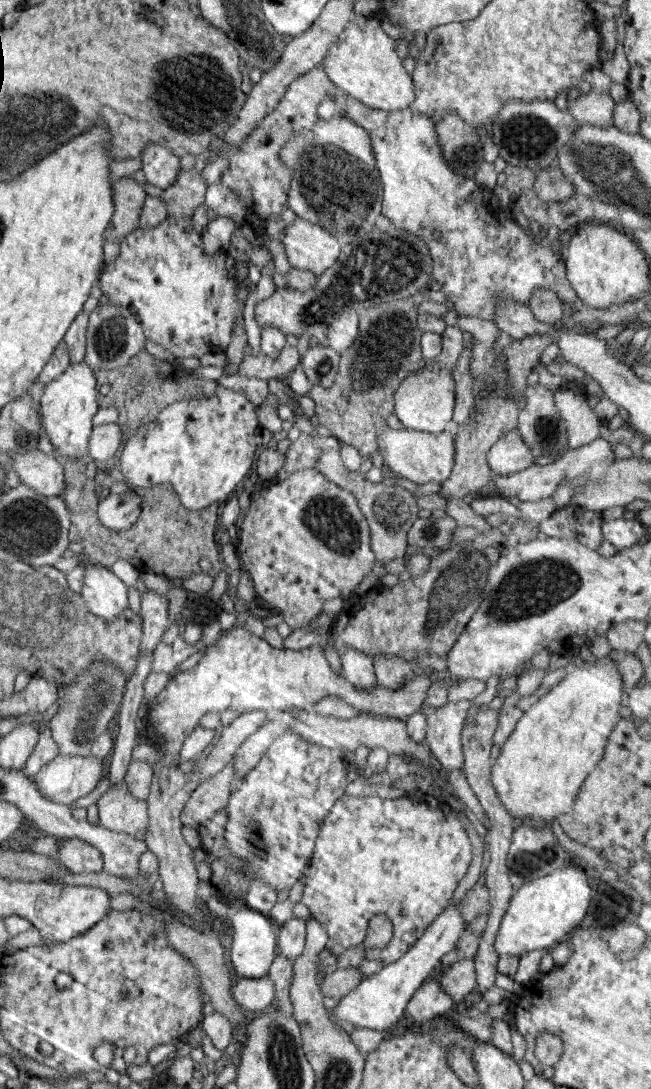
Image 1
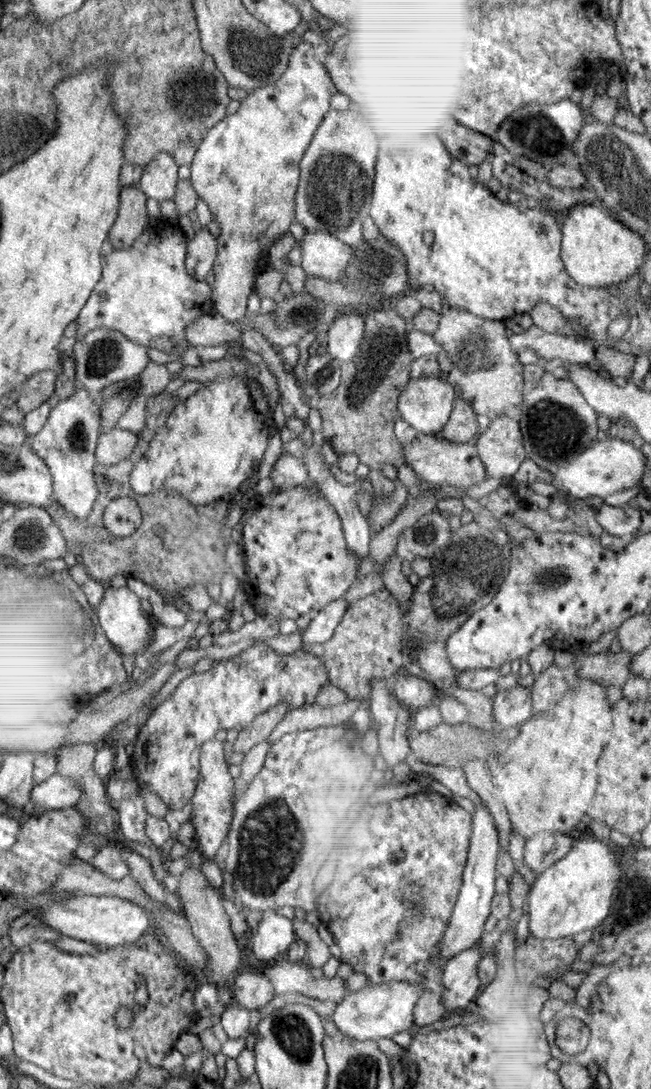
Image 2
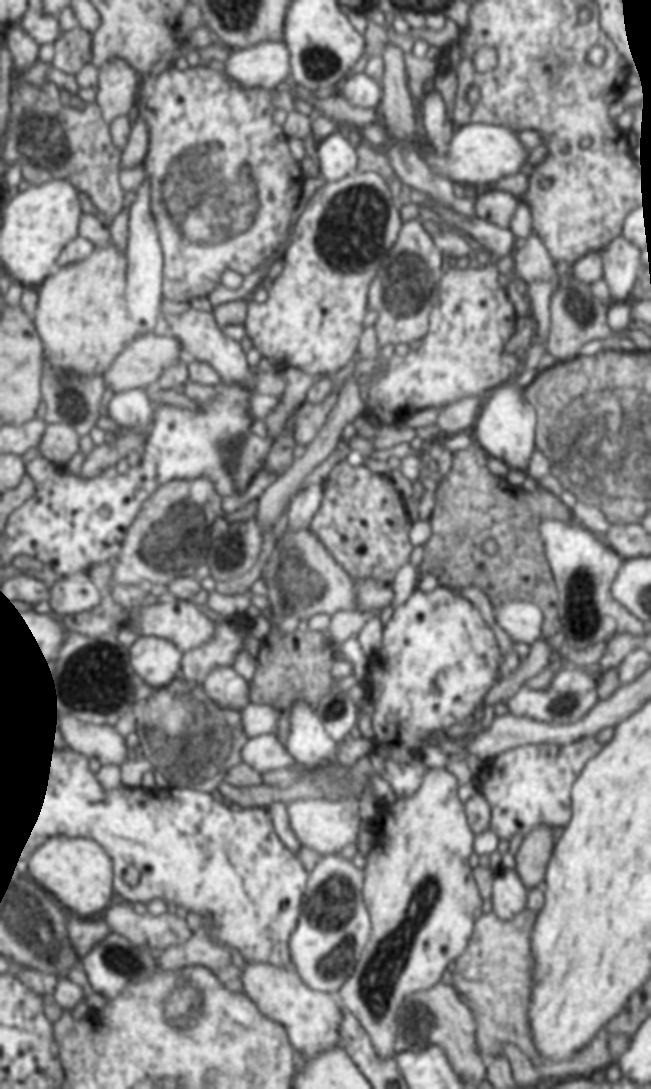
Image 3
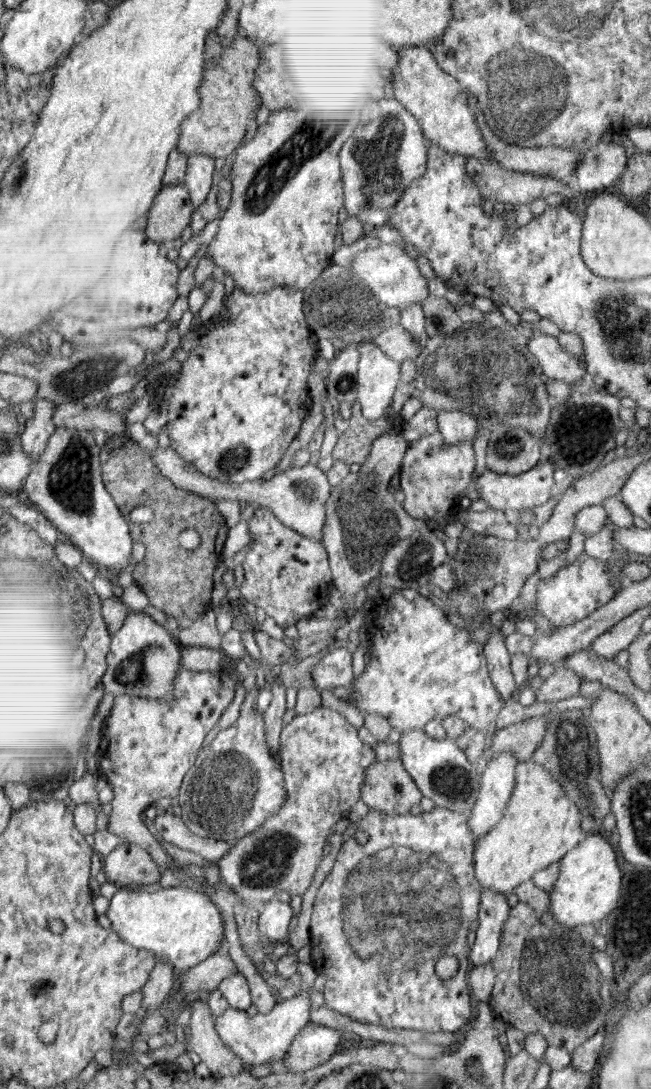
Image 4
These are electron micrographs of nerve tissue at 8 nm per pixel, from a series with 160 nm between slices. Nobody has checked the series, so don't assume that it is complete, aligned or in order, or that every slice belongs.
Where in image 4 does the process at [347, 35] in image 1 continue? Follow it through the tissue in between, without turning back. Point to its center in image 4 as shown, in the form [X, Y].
[436, 99]

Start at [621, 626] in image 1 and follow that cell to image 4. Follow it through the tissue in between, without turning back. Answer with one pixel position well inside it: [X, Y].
[639, 667]

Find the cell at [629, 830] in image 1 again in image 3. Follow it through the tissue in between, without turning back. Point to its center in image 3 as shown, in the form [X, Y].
[1, 369]

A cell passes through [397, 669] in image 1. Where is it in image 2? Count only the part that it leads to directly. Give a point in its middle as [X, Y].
[413, 692]

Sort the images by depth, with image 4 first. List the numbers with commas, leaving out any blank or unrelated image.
4, 3, 2, 1

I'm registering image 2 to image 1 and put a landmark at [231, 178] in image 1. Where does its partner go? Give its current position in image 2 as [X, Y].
[218, 182]

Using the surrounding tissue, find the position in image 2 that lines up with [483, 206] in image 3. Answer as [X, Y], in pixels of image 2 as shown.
[141, 869]

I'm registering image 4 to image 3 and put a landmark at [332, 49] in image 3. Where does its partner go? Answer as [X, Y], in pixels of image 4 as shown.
[261, 1036]

